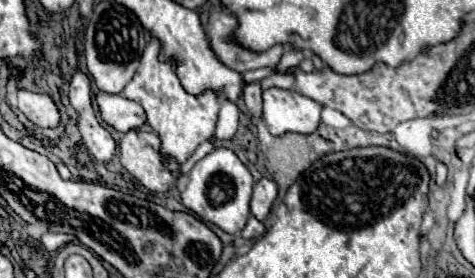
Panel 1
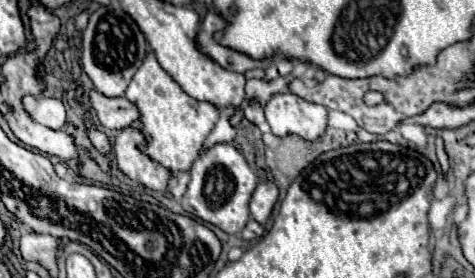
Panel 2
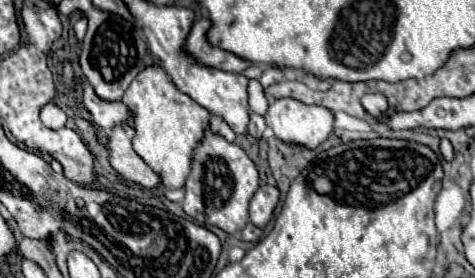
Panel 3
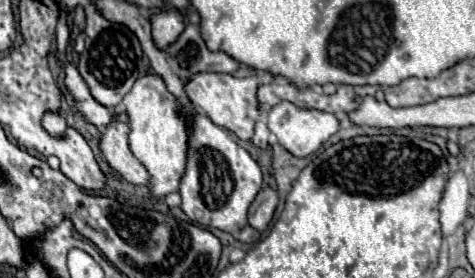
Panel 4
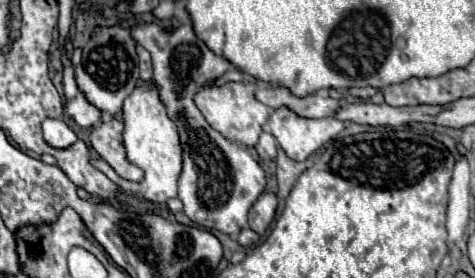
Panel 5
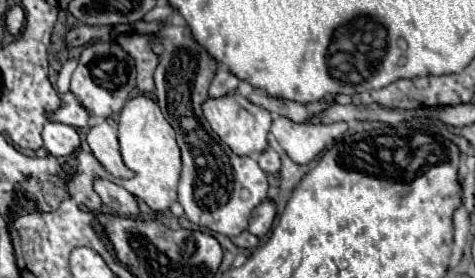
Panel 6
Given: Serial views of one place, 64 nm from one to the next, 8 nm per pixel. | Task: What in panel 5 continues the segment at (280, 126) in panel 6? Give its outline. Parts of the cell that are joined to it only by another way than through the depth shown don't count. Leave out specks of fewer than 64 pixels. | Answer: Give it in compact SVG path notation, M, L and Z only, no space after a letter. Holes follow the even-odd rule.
M280 108L270 116L268 130L292 160L304 162L308 156L332 141L334 136L338 136L338 132L344 130L344 122L332 116L306 120L296 116L288 108Z

